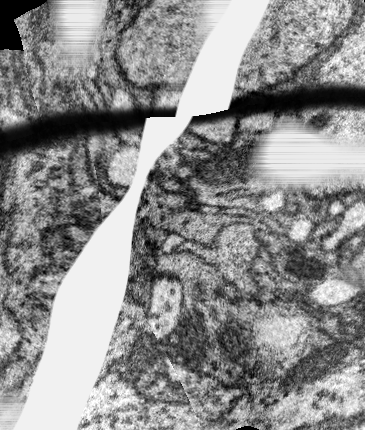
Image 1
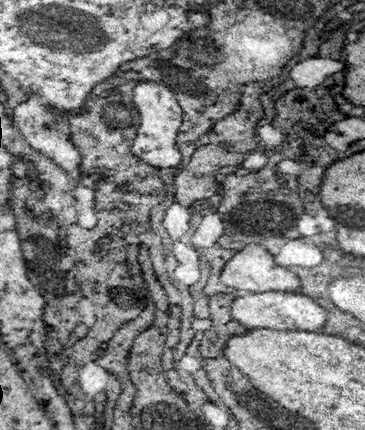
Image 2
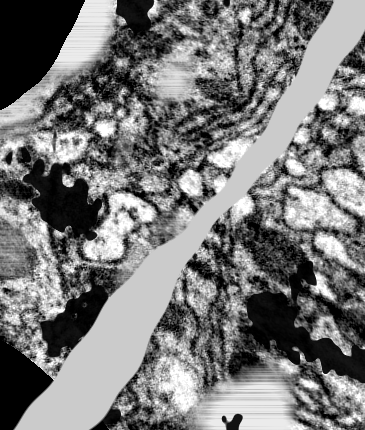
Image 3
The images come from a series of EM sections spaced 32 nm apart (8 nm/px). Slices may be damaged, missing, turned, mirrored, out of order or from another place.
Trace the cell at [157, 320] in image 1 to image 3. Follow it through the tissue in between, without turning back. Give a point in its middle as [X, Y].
[105, 241]

